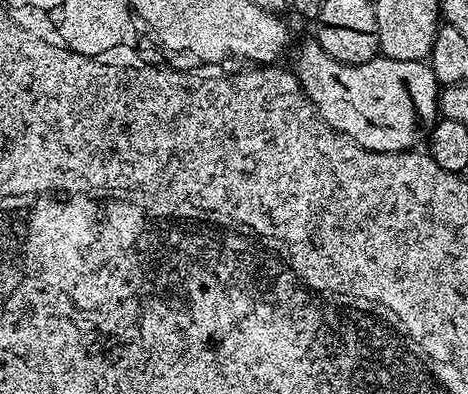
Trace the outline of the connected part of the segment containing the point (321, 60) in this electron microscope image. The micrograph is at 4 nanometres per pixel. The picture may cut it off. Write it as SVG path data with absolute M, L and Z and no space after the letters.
M309 37L305 40L297 49L298 57L293 66L293 72L296 74L297 79L301 85L301 89L304 91L306 97L317 109L317 113L322 119L337 133L343 134L345 137L349 137L357 145L363 147L365 150L379 151L380 153L399 153L408 152L412 150L416 145L415 139L419 136L421 138L436 125L440 112L440 90L441 84L435 79L434 71L430 68L428 62L417 60L395 60L384 55L378 55L368 60L367 63L359 64L345 64L339 63L338 60L331 59L323 51L321 44L317 42L316 38Z

